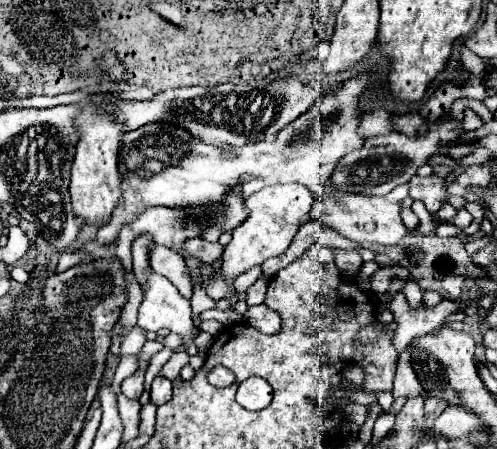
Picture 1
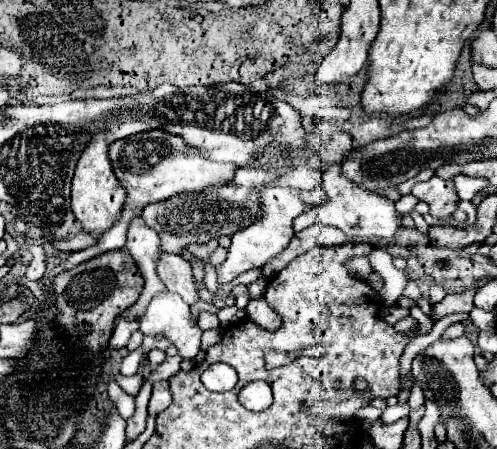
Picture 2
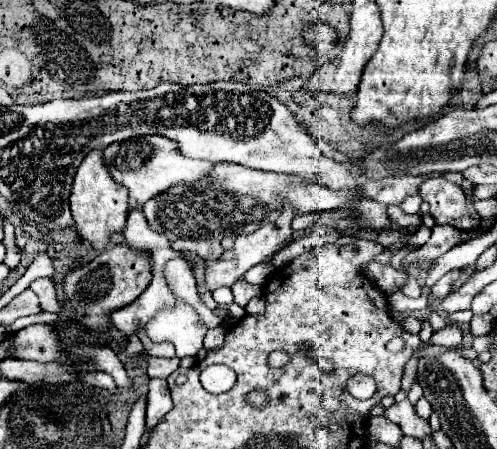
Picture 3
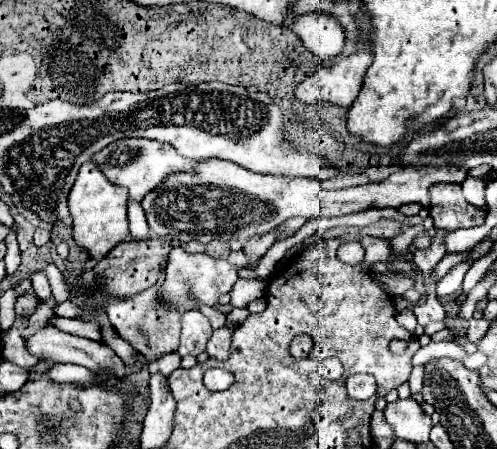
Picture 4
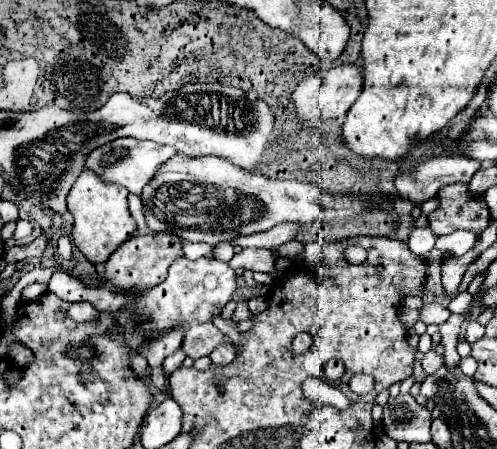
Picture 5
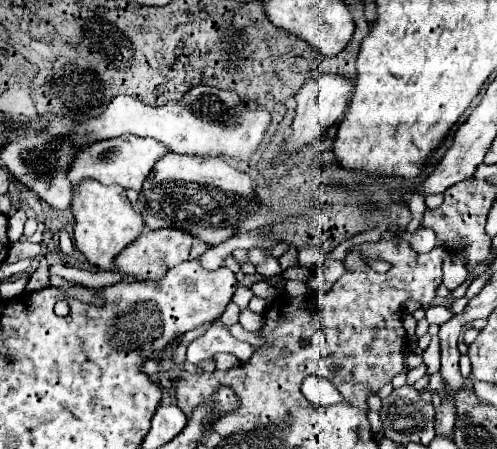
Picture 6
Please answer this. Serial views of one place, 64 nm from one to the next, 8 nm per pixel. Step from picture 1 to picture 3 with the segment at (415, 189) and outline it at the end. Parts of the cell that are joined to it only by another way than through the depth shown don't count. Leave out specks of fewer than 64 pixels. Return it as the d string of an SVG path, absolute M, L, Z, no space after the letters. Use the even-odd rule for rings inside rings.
M428 178L420 196L430 204L430 214L436 224L450 224L454 228L476 228L480 214L466 202L462 188L444 178Z

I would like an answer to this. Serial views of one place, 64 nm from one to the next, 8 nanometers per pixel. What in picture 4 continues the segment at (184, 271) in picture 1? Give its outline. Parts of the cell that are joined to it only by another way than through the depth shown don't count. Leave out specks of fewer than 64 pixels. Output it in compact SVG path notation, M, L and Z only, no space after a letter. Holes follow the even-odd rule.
M204 306L204 308L202 308L202 314L210 320L212 328L224 328L224 326L226 326L226 316L224 316L220 310L214 310L214 308Z

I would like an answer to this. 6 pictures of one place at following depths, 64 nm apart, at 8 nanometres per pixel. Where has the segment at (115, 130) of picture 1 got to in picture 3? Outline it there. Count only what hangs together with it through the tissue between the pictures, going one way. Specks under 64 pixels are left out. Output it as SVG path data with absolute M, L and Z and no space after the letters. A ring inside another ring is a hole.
M92 150L82 160L72 184L70 210L76 222L78 236L98 252L102 252L108 246L108 240L114 232L124 232L128 216L128 190L116 184L108 174L108 168L102 162L102 150Z

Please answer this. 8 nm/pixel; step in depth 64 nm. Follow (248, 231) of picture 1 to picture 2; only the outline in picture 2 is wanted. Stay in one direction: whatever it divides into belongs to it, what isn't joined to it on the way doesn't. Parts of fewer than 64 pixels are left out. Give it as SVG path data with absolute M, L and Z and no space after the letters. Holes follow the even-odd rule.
M270 186L260 194L262 200L262 208L264 208L264 218L260 218L258 222L254 222L252 226L236 232L232 236L232 246L228 250L228 258L216 268L218 272L218 282L220 284L228 284L232 282L236 276L240 276L242 272L250 270L250 268L262 268L270 258L274 258L276 254L280 254L292 240L294 230L292 230L292 222L296 216L300 216L302 212L306 212L306 204L300 200L298 190L296 188L282 188L282 186Z

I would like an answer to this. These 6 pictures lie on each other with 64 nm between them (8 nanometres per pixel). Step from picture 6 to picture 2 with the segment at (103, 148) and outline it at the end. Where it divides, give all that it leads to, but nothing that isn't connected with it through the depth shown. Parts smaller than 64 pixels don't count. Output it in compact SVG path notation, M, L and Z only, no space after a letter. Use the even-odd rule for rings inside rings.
M160 130L140 132L136 136L128 136L126 140L116 140L110 144L108 156L112 160L116 178L120 180L120 184L126 188L126 194L128 194L124 210L120 214L120 220L108 232L102 234L100 242L96 242L95 245L85 250L73 252L67 257L67 268L88 261L102 252L124 248L128 222L134 216L138 216L146 204L168 200L182 192L198 192L198 190L204 190L206 186L224 184L224 182L232 180L232 174L238 168L236 164L222 164L222 162L208 160L208 158L200 156L194 148L188 148L180 136L172 136L172 134L160 132Z

